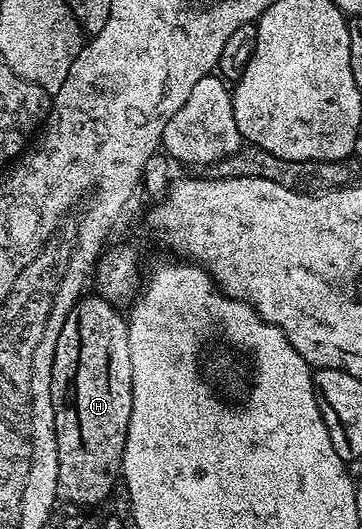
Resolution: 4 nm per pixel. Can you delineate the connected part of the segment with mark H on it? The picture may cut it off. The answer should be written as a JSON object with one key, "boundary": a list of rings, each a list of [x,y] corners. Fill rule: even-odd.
{"boundary":[[[82,296],[74,304],[74,308],[70,308],[70,316],[66,316],[66,324],[62,324],[62,332],[58,332],[58,348],[54,348],[54,364],[52,365],[52,375],[50,376],[50,396],[52,397],[52,407],[54,408],[54,428],[56,429],[56,443],[58,444],[58,484],[56,485],[59,497],[65,502],[72,502],[75,506],[82,506],[85,508],[96,508],[99,502],[107,503],[110,495],[113,493],[114,487],[118,482],[118,475],[122,470],[122,463],[124,461],[124,445],[126,444],[126,432],[128,431],[128,425],[130,424],[130,412],[132,411],[132,377],[134,376],[134,368],[130,364],[130,336],[128,335],[128,320],[122,313],[119,314],[117,307],[111,302],[107,302],[106,299],[93,296]]]}

